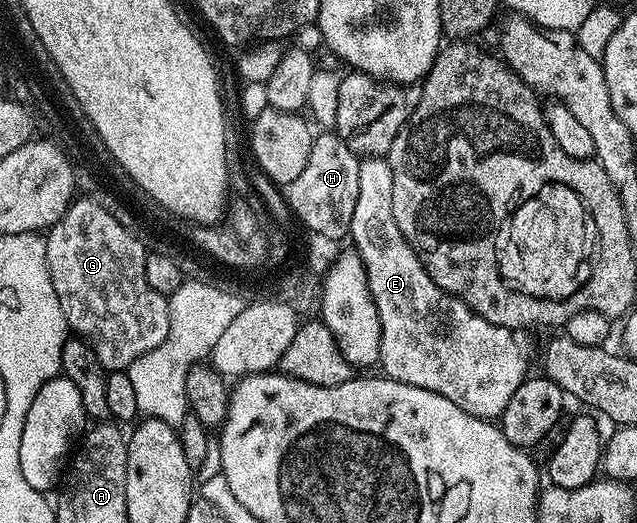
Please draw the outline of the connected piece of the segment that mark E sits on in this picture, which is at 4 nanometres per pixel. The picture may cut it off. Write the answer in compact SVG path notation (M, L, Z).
M368 157L358 162L356 209L348 241L366 269L366 282L380 325L378 365L385 376L452 399L477 417L501 418L508 399L527 376L522 349L511 330L488 323L459 297L445 293L428 275L412 247L400 235L392 215L389 160Z

